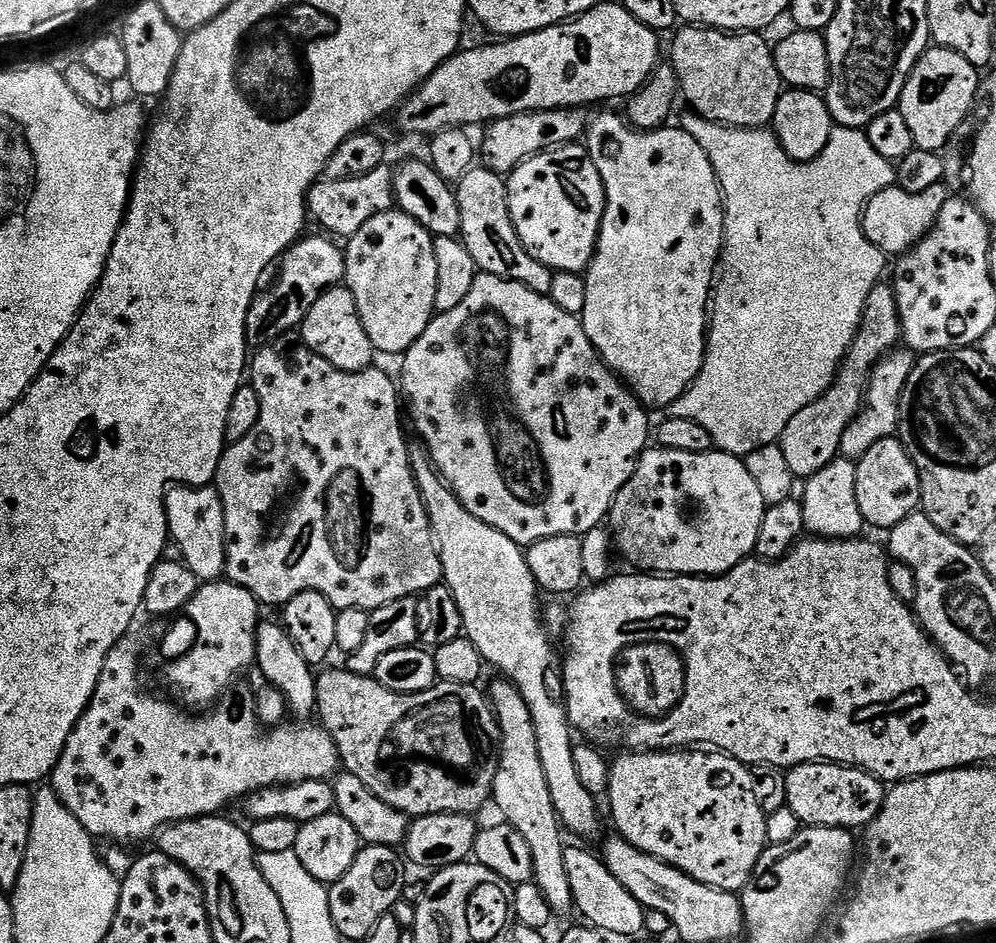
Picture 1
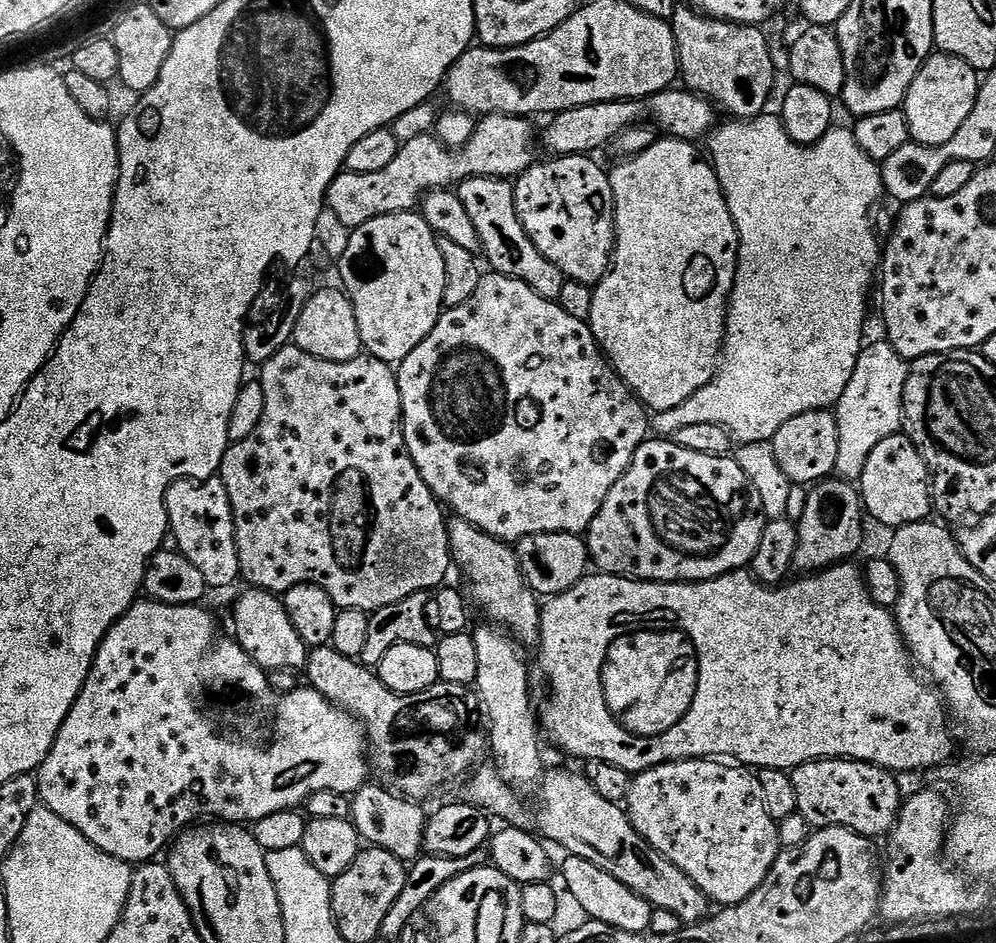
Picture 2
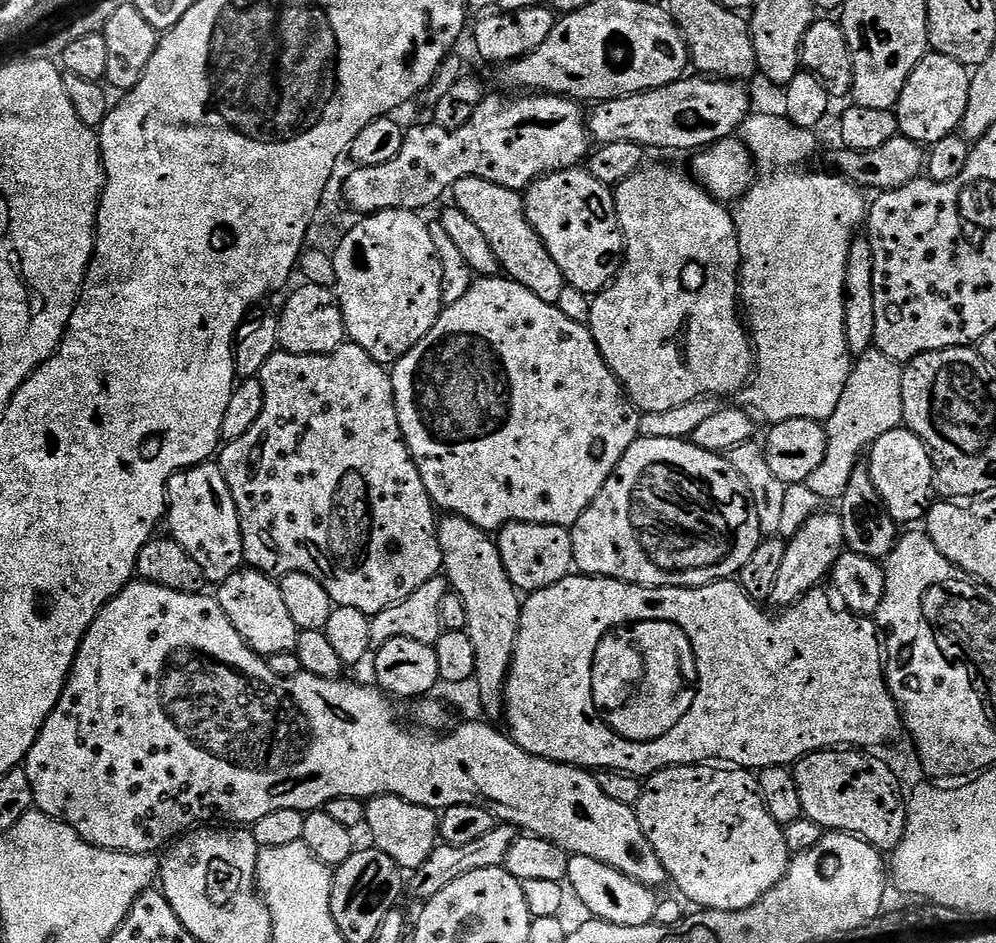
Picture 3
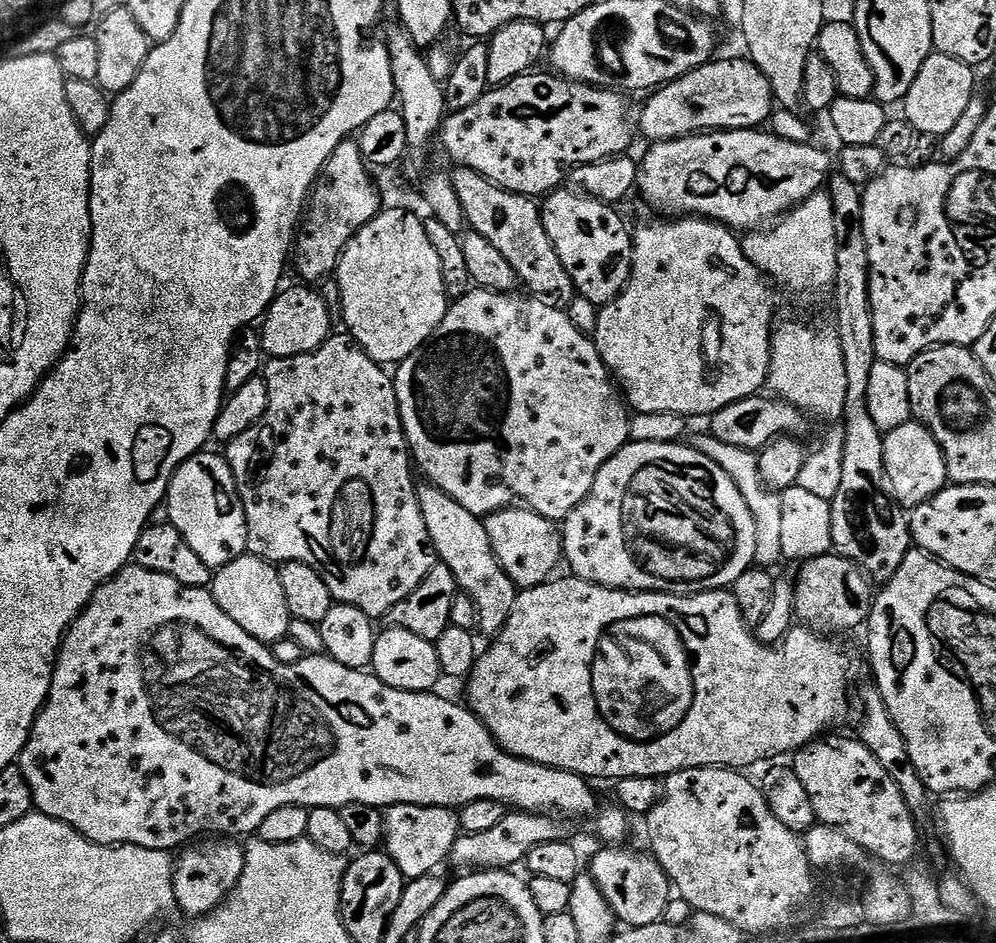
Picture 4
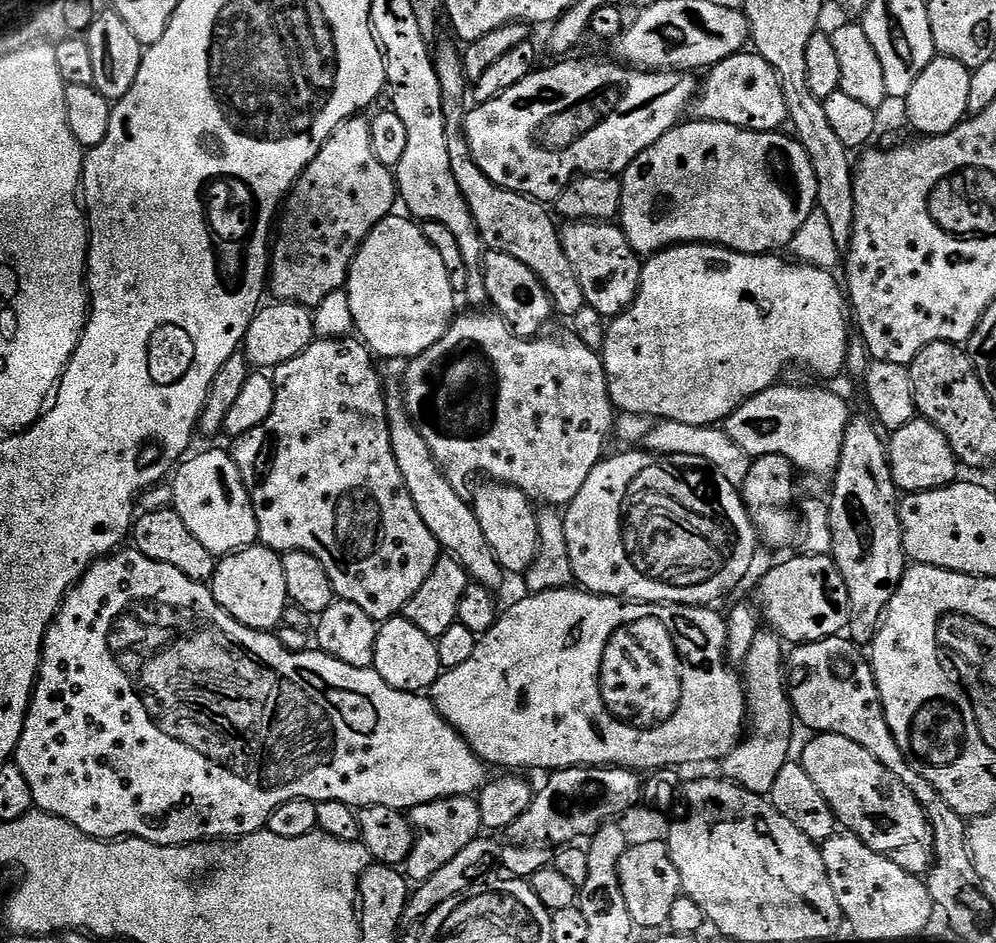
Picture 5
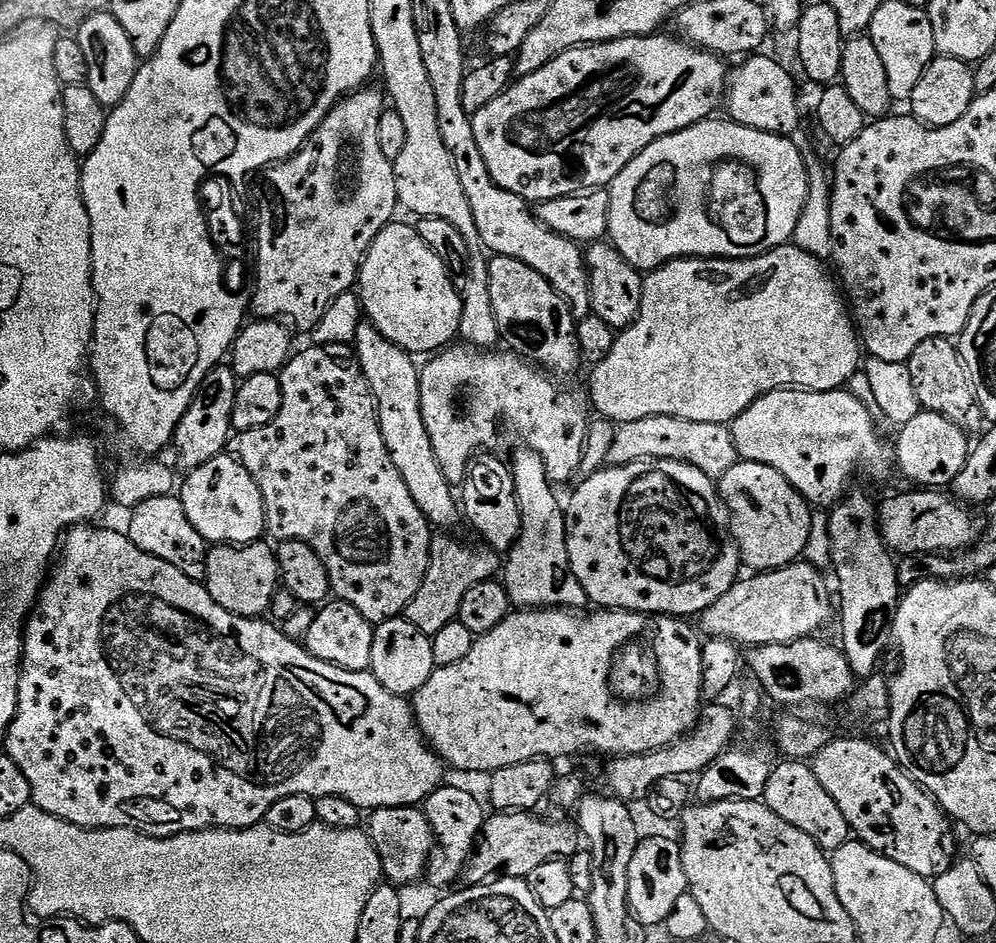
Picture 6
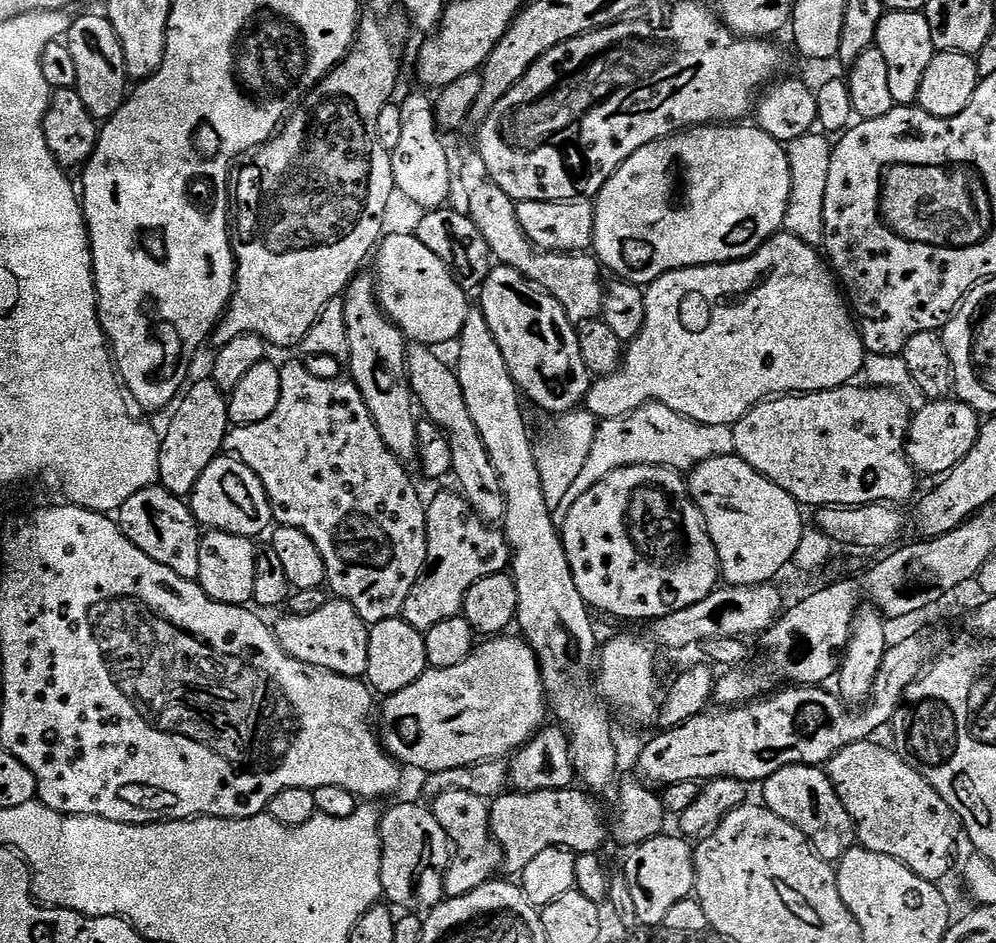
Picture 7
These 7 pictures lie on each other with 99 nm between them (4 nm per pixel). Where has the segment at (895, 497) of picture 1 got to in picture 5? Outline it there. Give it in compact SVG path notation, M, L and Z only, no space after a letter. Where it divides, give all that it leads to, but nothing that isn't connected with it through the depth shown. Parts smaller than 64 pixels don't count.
M917 418L891 433L886 444L888 465L892 468L892 483L901 493L925 492L931 488L944 488L957 479L958 461L946 434L929 420Z

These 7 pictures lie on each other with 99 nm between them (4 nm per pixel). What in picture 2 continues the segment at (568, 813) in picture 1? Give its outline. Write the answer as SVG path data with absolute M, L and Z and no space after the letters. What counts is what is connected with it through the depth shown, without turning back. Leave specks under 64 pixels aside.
M452 518L447 523L452 559L458 572L460 568L460 576L464 579L462 591L467 603L475 611L477 608L488 619L485 621L489 625L507 632L521 645L535 645L540 638L542 604L524 580L515 551L505 541L496 540L470 522Z

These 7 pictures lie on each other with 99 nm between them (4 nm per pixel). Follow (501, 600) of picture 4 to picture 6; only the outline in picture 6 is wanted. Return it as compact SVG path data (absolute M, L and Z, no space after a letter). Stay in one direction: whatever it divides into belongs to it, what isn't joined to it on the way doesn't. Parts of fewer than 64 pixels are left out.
M361 322L356 331L354 359L359 364L366 382L376 399L376 413L380 419L382 442L390 454L390 462L398 466L410 498L418 502L418 510L427 518L429 525L440 530L448 527L462 516L462 508L452 497L453 485L449 484L438 458L434 458L434 446L430 446L430 434L426 434L426 422L422 422L420 401L420 368L415 364L413 353L390 342L375 326Z

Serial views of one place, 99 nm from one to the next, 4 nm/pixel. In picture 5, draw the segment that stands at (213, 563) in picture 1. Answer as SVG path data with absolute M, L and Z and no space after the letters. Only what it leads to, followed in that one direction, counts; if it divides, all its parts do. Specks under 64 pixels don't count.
M200 452L197 456L189 455L175 469L176 481L171 481L172 508L186 522L186 530L206 546L217 558L229 556L231 552L241 552L258 540L258 522L254 518L254 506L250 502L250 494L242 482L242 474L238 470L236 461L225 452Z

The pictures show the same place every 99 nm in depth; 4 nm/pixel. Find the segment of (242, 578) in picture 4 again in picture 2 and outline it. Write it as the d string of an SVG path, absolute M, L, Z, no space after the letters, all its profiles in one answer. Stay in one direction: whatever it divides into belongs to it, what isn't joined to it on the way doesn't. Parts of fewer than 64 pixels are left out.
M251 586L236 600L232 608L232 628L236 643L246 650L246 654L268 672L274 670L304 670L308 667L308 645L298 638L298 630L294 630L294 622L290 622L290 614L286 614L283 599L277 593L267 592Z

